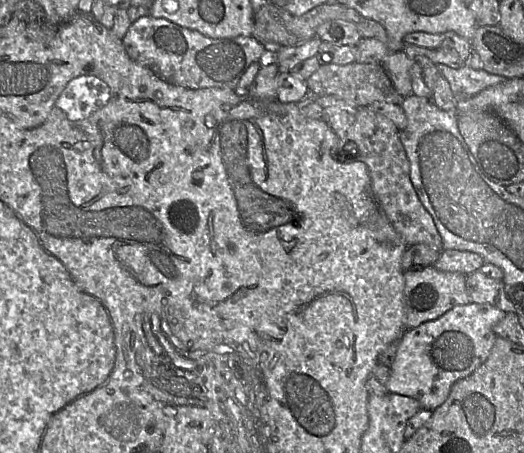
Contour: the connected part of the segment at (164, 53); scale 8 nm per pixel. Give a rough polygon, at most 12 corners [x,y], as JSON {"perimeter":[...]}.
{"perimeter":[[143,16],[134,62],[188,89],[235,89],[264,46]]}

